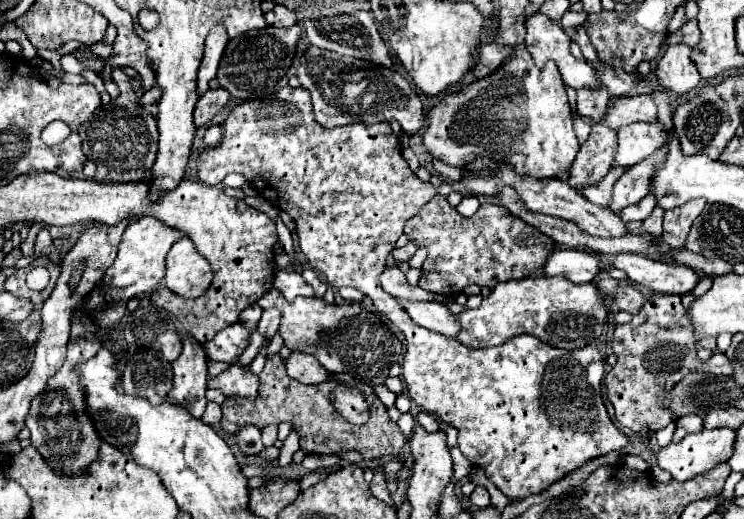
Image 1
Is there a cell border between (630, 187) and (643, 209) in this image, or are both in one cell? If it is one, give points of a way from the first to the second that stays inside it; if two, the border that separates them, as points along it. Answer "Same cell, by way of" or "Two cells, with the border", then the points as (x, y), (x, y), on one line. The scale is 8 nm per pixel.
Two cells, with the border (618, 214), (624, 211), (624, 208), (637, 204), (650, 194)

